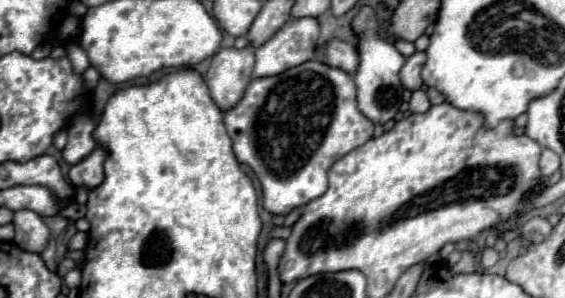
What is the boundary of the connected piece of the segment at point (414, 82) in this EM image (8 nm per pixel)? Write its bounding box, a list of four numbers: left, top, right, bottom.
[400,53,426,91]

